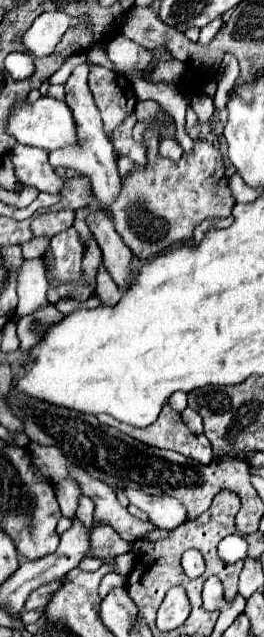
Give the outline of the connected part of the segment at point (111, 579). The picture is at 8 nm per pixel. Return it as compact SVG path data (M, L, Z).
M107 573L103 579L101 579L101 583L99 585L99 596L101 599L113 589L113 587L119 587L119 585L123 585L125 581L123 581L123 577L116 573Z

